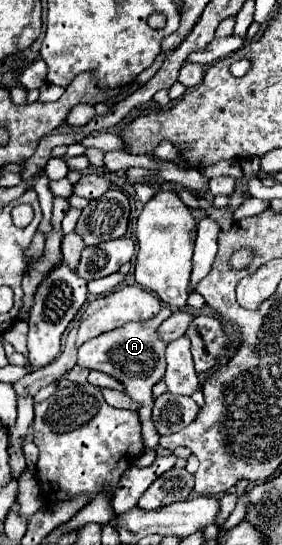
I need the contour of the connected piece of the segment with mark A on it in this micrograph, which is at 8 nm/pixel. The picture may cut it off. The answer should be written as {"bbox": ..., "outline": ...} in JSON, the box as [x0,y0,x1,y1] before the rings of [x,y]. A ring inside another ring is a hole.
{"bbox":[78,305,172,449],"outline":[[[164,305],[162,311],[154,319],[144,321],[144,323],[128,323],[124,327],[118,327],[116,331],[110,331],[110,333],[104,333],[104,335],[98,335],[98,337],[86,341],[78,349],[78,365],[80,367],[108,373],[126,385],[128,397],[138,403],[144,445],[152,447],[152,449],[156,449],[158,439],[160,439],[160,435],[154,429],[154,423],[150,419],[150,411],[152,411],[152,403],[154,403],[152,387],[162,379],[162,375],[166,371],[166,361],[164,361],[166,343],[156,339],[156,325],[160,325],[164,319],[168,319],[170,313],[172,313],[172,309],[168,305]]]}

